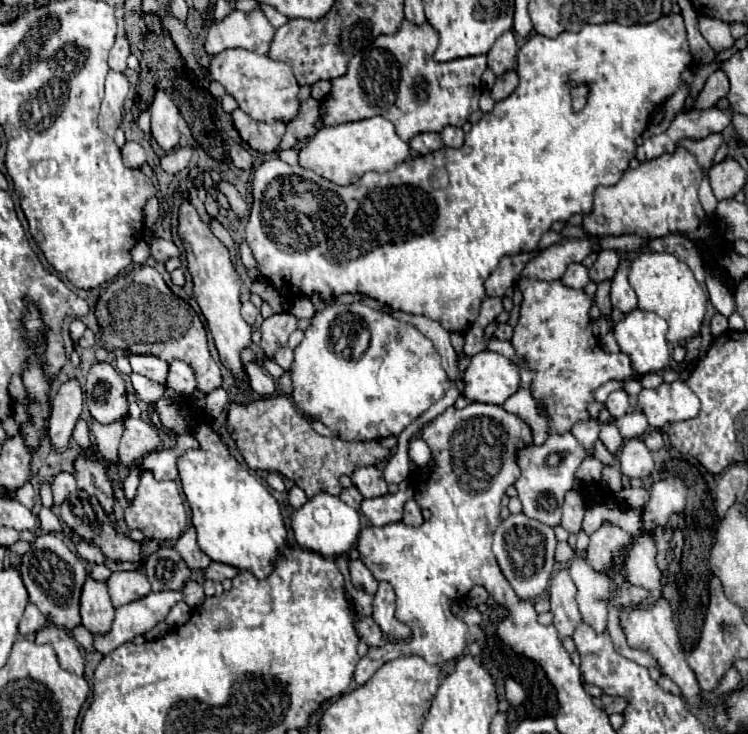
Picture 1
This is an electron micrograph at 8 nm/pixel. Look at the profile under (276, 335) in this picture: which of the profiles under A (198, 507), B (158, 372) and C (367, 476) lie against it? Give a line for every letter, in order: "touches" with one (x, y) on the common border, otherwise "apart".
A: apart
B: apart
C: apart

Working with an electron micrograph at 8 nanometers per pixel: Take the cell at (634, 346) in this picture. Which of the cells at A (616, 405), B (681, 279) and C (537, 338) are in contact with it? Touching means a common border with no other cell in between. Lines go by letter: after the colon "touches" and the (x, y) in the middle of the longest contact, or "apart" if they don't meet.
A: apart
B: touches (661, 317)
C: touches (631, 360)

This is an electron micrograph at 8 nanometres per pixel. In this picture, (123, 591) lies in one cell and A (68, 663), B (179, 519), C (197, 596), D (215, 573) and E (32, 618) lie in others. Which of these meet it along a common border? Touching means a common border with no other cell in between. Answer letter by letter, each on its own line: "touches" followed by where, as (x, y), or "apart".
A: apart
B: apart
C: apart
D: apart
E: apart

